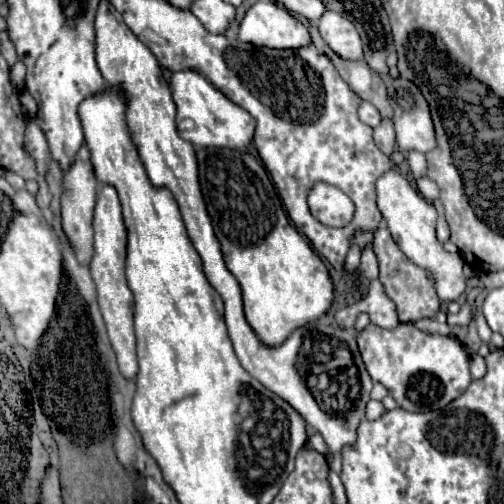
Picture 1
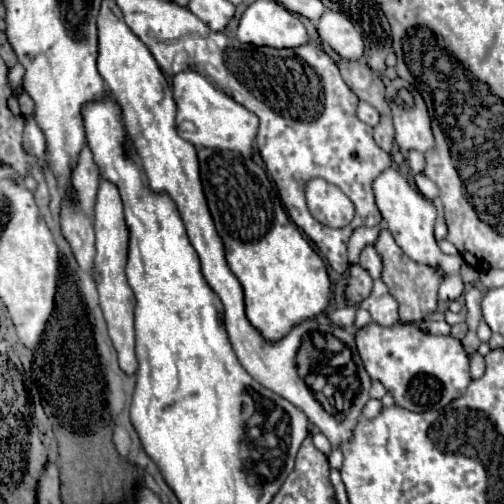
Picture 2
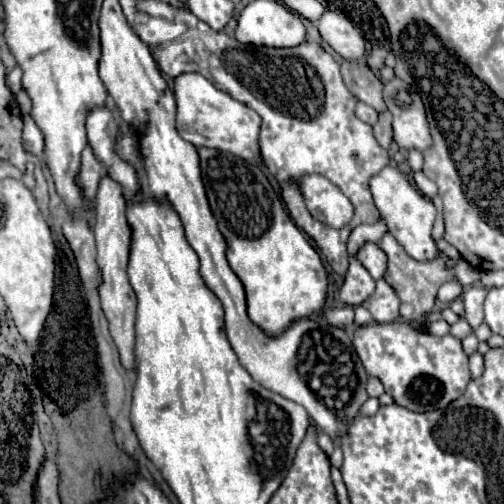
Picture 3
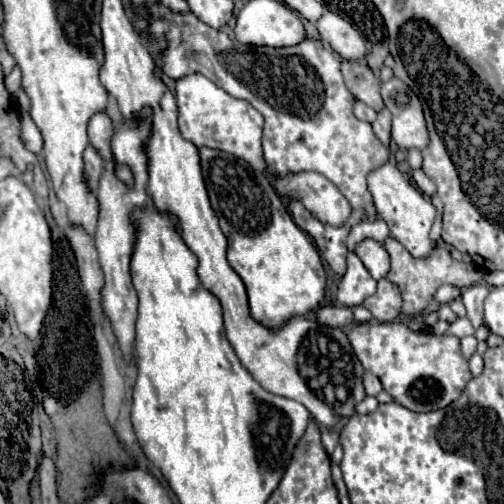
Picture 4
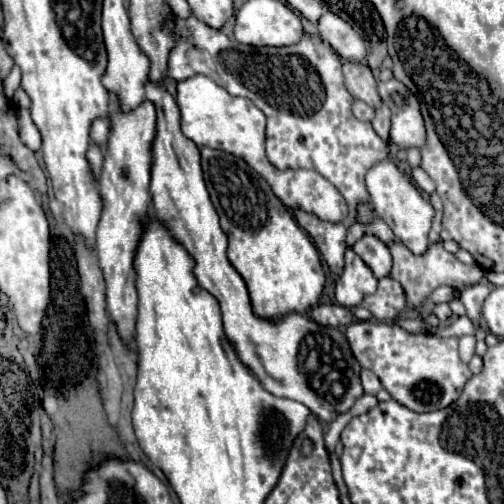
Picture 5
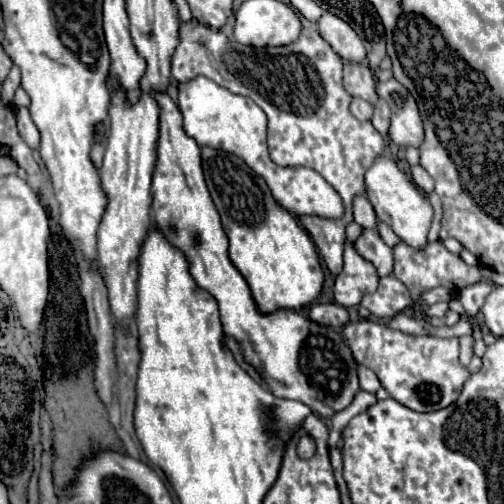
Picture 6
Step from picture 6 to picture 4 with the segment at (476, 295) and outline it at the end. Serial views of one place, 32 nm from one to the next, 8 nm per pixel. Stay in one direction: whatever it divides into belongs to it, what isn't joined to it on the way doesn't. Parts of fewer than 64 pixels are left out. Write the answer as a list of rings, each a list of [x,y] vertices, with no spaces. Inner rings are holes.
[[[474,284],[474,286],[468,286],[462,290],[460,298],[466,306],[466,312],[468,312],[466,316],[474,328],[478,328],[482,324],[482,304],[484,304],[488,292],[490,292],[490,288],[486,284]]]

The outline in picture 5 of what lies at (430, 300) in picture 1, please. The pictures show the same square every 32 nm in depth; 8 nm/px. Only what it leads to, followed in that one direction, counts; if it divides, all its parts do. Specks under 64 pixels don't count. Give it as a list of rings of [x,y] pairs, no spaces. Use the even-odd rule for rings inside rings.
[[[402,242],[392,244],[390,252],[392,252],[392,258],[394,258],[394,266],[392,266],[390,278],[398,280],[404,286],[406,298],[408,298],[408,306],[406,308],[420,306],[426,300],[426,296],[438,286],[452,286],[456,290],[464,290],[464,288],[468,288],[468,286],[472,286],[472,284],[476,284],[476,282],[480,282],[484,278],[480,266],[462,264],[454,254],[444,250],[444,246],[440,242],[430,244],[424,254],[410,252]]]

